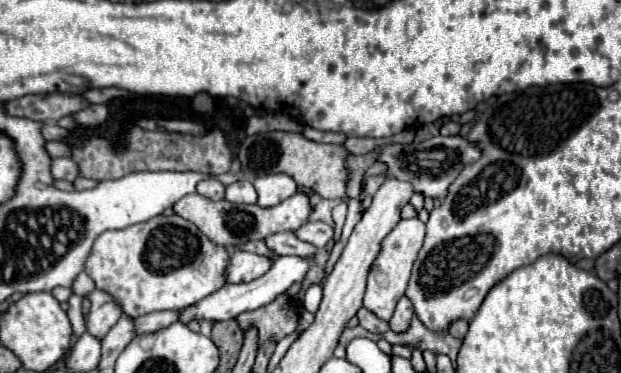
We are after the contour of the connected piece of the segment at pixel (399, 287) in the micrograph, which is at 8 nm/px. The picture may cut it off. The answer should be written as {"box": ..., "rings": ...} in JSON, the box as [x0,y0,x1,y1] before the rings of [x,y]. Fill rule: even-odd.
{"box":[364,216,426,320],"rings":[[[416,216],[410,220],[400,220],[392,228],[392,232],[382,240],[380,252],[378,252],[374,264],[370,266],[368,282],[366,282],[366,294],[364,294],[364,308],[368,312],[372,312],[374,316],[378,316],[380,320],[390,320],[398,300],[404,296],[404,290],[406,290],[408,280],[410,280],[410,270],[412,270],[412,264],[416,260],[416,254],[422,248],[424,236],[426,236],[426,224]]]}

